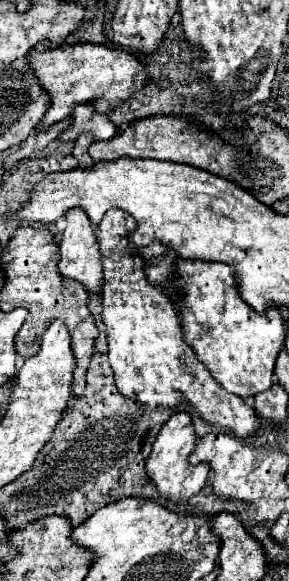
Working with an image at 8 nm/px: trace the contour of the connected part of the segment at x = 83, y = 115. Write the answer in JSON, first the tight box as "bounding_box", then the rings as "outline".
{"bounding_box":[57,107,115,141],"outline":[[[75,107],[71,113],[71,125],[57,137],[59,141],[75,141],[81,133],[91,133],[97,141],[105,141],[115,135],[115,125],[107,115],[93,111],[93,107]]]}

